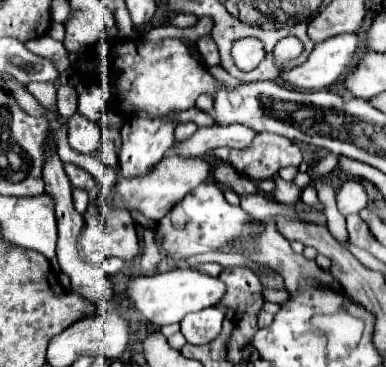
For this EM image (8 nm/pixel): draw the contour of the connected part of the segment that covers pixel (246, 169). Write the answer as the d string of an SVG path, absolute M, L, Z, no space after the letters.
M262 132L256 136L250 148L216 148L210 152L212 158L232 164L240 174L252 180L274 178L284 166L300 166L302 150L298 144L290 142L284 136Z

